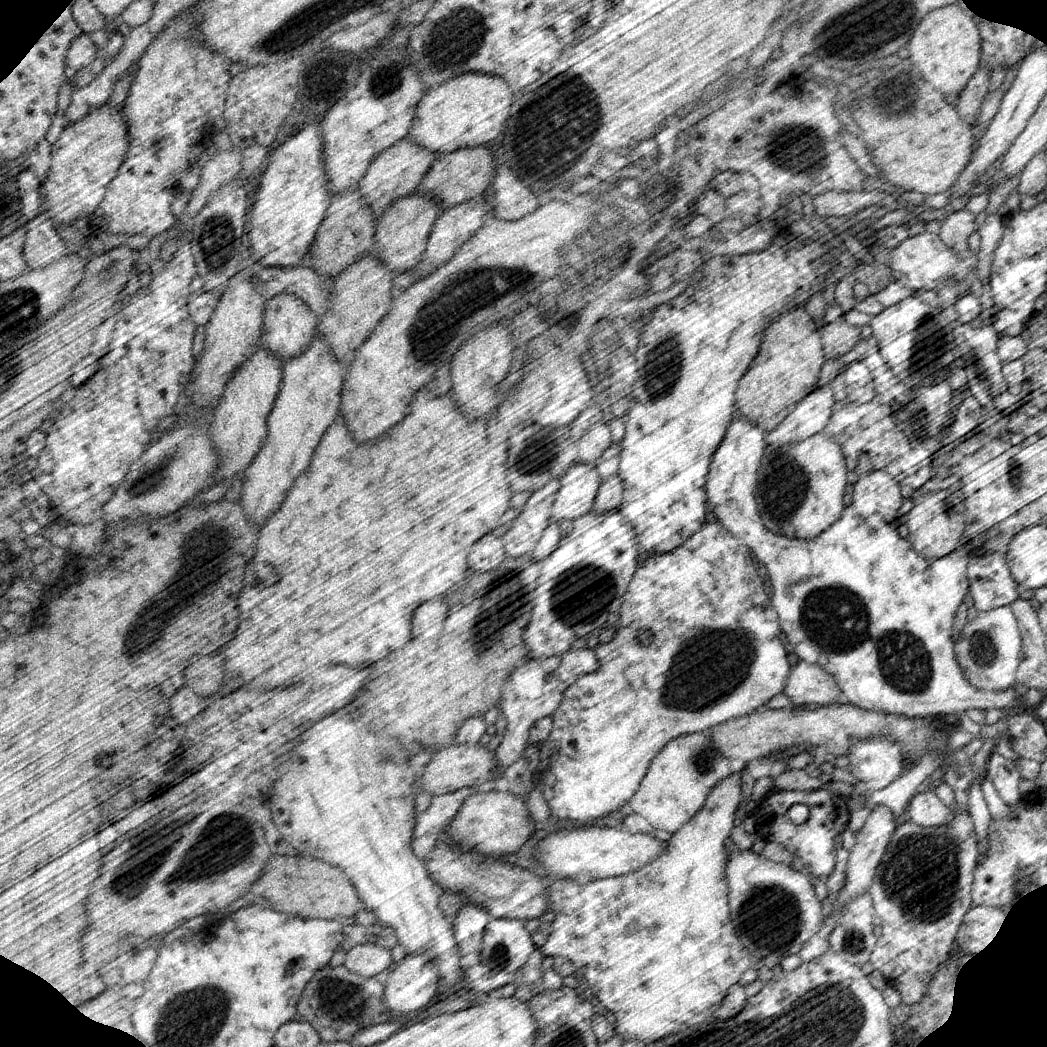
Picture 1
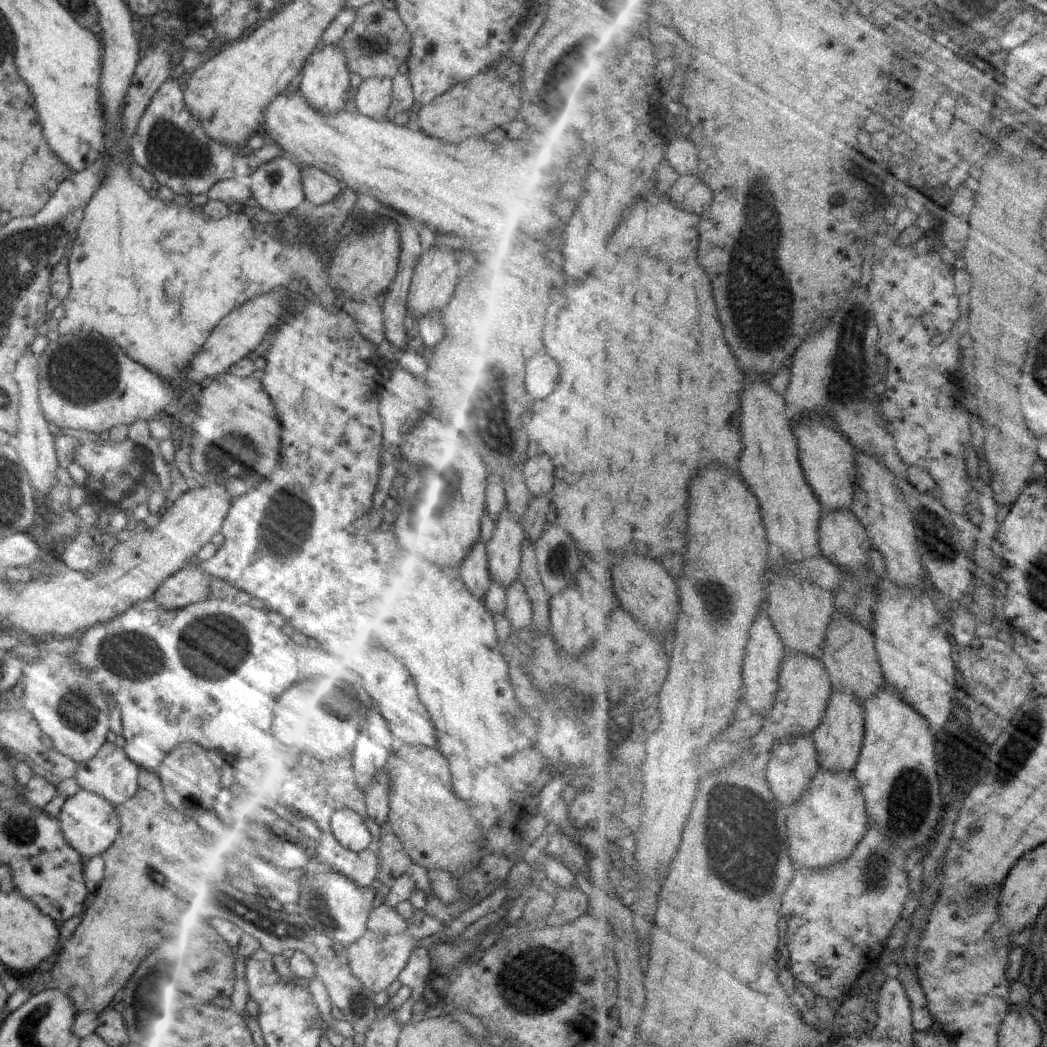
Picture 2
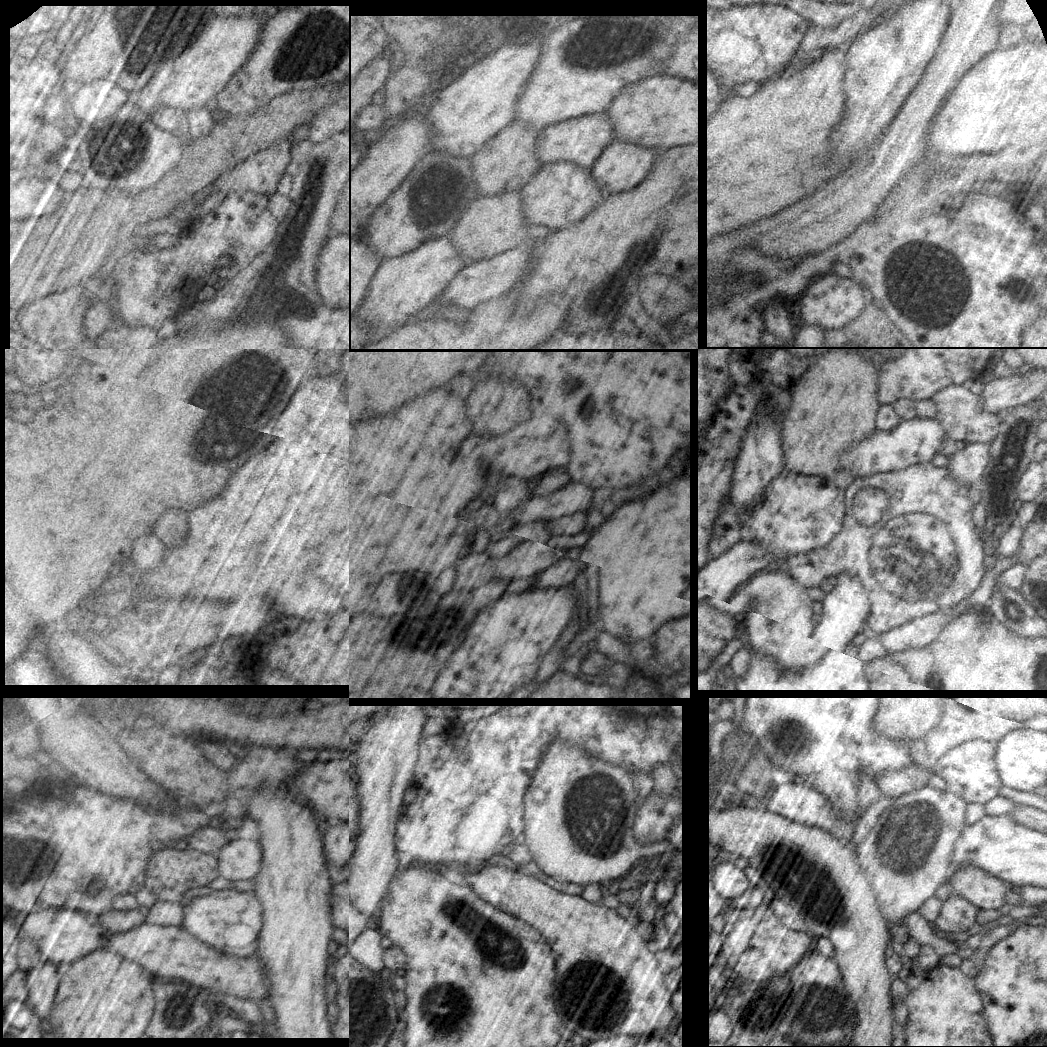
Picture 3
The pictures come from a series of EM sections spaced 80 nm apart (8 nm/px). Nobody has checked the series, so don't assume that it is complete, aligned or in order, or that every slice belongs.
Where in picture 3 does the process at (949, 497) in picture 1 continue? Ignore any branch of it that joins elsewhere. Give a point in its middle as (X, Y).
(911, 706)

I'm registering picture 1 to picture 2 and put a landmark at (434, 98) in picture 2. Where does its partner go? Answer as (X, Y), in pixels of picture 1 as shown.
(326, 920)

